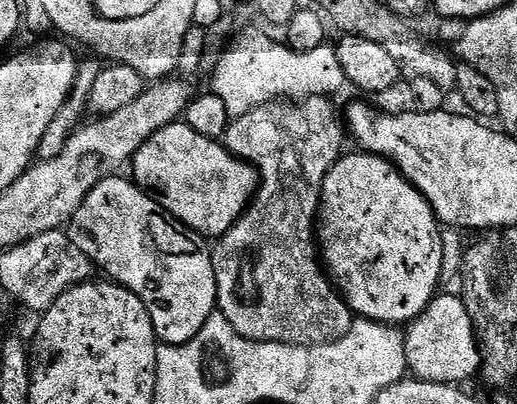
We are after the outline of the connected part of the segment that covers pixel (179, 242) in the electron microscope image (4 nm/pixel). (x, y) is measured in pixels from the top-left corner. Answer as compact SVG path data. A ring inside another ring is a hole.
M121 176L105 177L86 195L82 205L68 221L69 238L100 272L101 269L105 272L102 274L108 275L123 288L130 289L145 304L145 310L151 315L153 330L164 344L185 345L218 308L218 270L215 265L213 269L213 257L205 250L206 242L198 234L166 213L156 197L146 193L128 176Z

